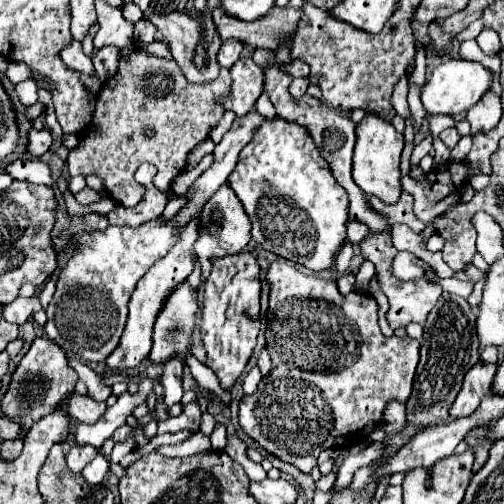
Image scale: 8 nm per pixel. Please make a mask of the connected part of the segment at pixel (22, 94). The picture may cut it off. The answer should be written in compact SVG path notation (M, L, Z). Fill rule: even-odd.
M27 79L23 83L17 83L15 85L15 91L21 99L23 105L33 105L37 103L37 83L33 79Z

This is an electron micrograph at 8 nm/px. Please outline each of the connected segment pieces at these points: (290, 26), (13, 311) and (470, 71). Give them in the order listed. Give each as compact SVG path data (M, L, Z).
M275 7L265 17L257 21L241 21L241 19L229 19L229 15L223 15L223 11L213 11L213 21L219 29L221 39L239 39L241 43L249 43L251 47L271 49L275 51L283 39L291 39L295 35L295 27L299 25L299 19L303 17L303 9L295 7Z
M35 295L35 297L29 297L29 299L23 299L23 297L17 297L13 303L9 305L3 305L3 317L9 321L9 323L25 323L33 313L41 311L41 299Z
M449 59L433 71L431 79L427 81L421 93L421 101L427 113L457 115L457 113L469 111L481 99L481 95L485 95L491 89L491 83L493 83L493 73L483 63L465 61L465 59Z

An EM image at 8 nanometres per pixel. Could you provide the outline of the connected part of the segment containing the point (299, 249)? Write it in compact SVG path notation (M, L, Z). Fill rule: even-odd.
M283 117L265 119L263 127L255 131L251 143L247 143L239 153L237 167L229 175L229 185L241 199L245 213L253 223L251 235L255 243L259 243L263 249L283 259L305 265L311 271L323 271L333 265L337 249L347 239L345 225L347 225L349 199L343 187L331 175L331 167L327 167L327 161L319 155L315 141L307 135L307 129L303 125L291 123ZM297 235L299 235L299 245L293 245Z

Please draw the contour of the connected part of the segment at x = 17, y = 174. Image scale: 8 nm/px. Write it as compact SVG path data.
M15 161L5 167L5 171L13 179L23 179L31 183L41 183L41 185L53 185L49 165L45 161Z

